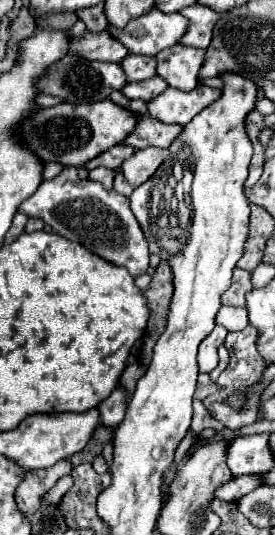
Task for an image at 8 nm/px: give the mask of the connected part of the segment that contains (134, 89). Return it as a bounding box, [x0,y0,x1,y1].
[121,76,167,102]

